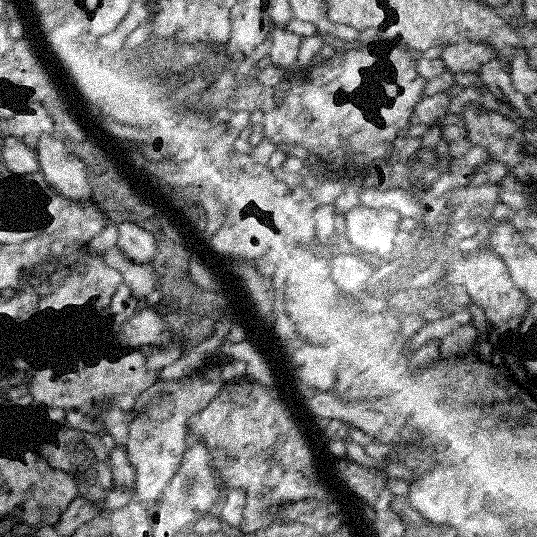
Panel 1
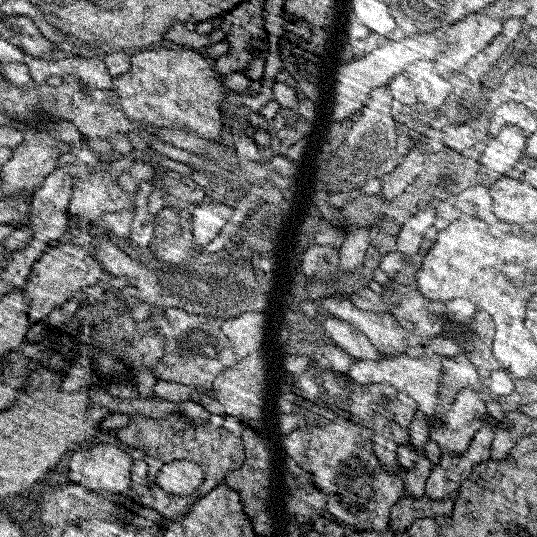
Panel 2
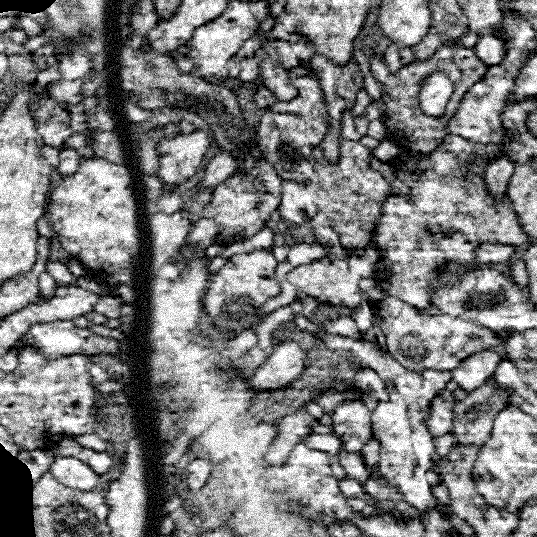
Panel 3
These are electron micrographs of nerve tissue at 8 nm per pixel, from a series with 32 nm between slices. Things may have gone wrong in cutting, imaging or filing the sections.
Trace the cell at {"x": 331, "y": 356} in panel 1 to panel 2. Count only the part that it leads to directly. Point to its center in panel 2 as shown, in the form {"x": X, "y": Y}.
{"x": 247, "y": 330}

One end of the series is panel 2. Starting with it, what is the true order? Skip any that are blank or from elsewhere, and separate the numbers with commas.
2, 3, 1

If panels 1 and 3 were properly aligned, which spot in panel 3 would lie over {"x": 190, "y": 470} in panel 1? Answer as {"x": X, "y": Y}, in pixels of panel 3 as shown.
{"x": 465, "y": 302}

